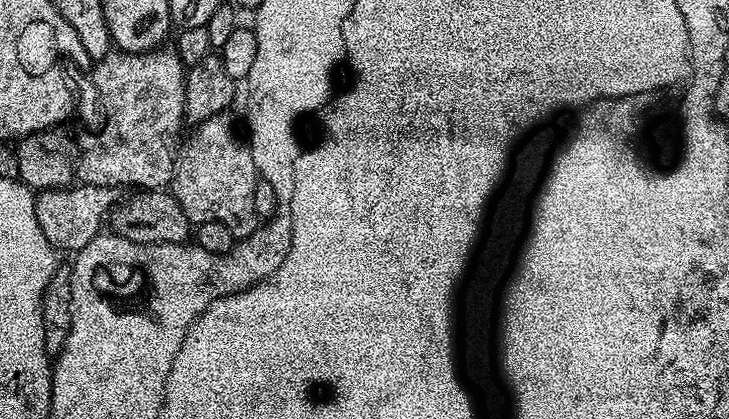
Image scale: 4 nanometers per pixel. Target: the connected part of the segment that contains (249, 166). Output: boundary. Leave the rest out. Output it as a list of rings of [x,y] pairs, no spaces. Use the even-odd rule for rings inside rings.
[[[218,115],[210,120],[203,120],[201,124],[195,125],[196,133],[181,148],[179,145],[174,156],[176,168],[172,171],[170,193],[177,199],[193,225],[222,222],[237,238],[243,238],[251,235],[258,227],[256,220],[258,169],[247,143],[232,133],[231,126],[224,119],[223,115]]]

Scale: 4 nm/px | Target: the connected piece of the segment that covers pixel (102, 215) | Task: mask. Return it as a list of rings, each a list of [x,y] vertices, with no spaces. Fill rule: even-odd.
[[[83,182],[66,188],[49,188],[41,191],[36,196],[38,226],[42,226],[42,234],[46,234],[52,247],[61,253],[81,252],[94,237],[101,235],[103,228],[100,227],[105,227],[106,221],[118,204],[116,196],[117,189],[99,188],[97,184]]]

